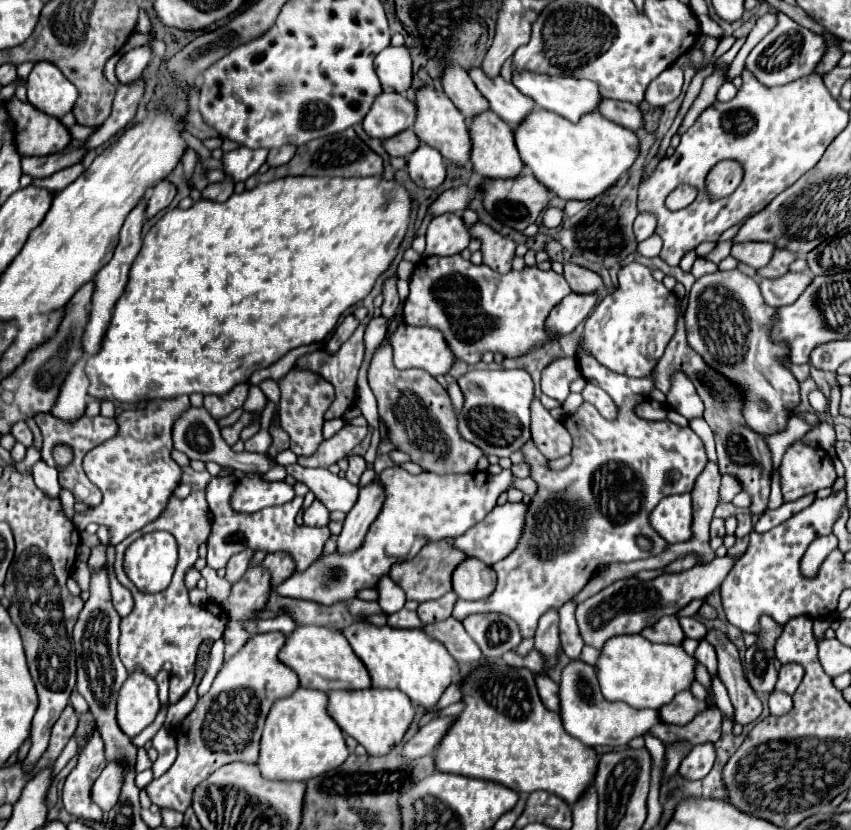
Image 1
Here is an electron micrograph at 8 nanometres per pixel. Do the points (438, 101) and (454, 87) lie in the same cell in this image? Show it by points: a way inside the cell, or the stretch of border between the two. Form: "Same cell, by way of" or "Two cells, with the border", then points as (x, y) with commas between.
Two cells, with the border (441, 89), (454, 103), (454, 106), (464, 115), (467, 125), (469, 125)

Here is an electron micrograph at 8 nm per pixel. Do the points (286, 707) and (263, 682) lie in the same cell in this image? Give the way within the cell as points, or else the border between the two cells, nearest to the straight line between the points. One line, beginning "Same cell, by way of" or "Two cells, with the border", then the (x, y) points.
Two cells, with the border (257, 763), (260, 738), (262, 737), (266, 716), (268, 716), (272, 704), (276, 700), (280, 700), (280, 698), (287, 698), (299, 687)

